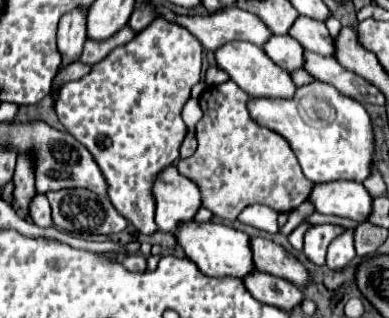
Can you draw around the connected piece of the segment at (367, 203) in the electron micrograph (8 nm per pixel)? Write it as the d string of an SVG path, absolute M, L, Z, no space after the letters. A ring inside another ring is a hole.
M323 183L321 187L315 185L309 197L319 213L347 217L357 223L367 221L373 211L373 197L363 187L363 183Z

